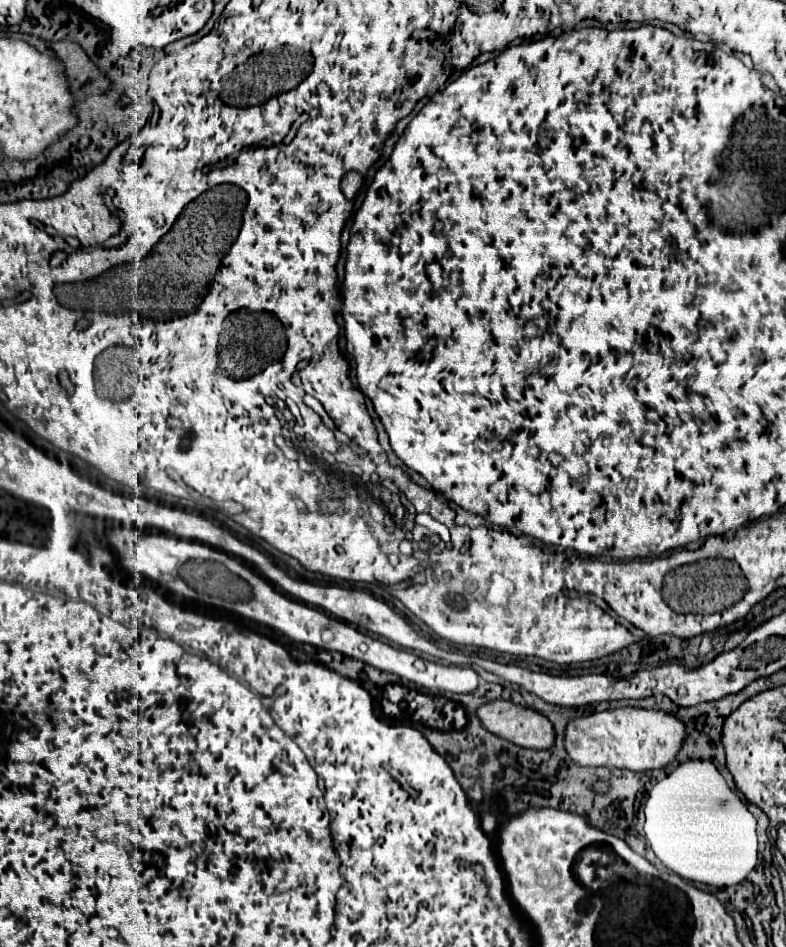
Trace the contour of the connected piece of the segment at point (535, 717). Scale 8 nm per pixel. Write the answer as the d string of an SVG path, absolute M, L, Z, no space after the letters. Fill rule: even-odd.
M490 701L478 709L478 717L490 733L524 749L550 749L556 741L548 717L510 701Z

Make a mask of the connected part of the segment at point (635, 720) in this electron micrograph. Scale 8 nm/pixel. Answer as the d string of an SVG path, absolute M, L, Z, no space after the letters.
M622 707L592 713L570 721L566 727L566 751L584 767L610 767L630 771L654 771L668 767L686 741L686 725L672 713L658 709Z

